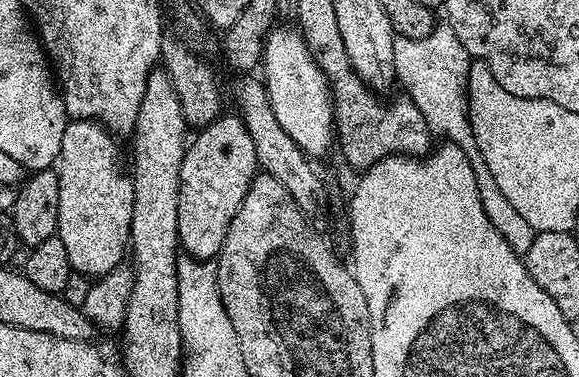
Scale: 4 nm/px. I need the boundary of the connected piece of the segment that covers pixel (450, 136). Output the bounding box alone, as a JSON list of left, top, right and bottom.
[393,24,476,158]

